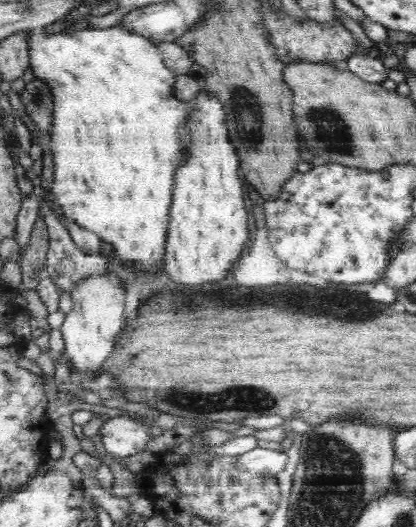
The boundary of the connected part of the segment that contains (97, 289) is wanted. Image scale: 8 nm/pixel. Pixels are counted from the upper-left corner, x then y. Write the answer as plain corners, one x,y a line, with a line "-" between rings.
108,272
90,275
74,287
71,293
73,308
61,325
64,349
70,363
74,364
74,376
90,374
110,358
114,350
114,337
122,325
125,289
116,274

